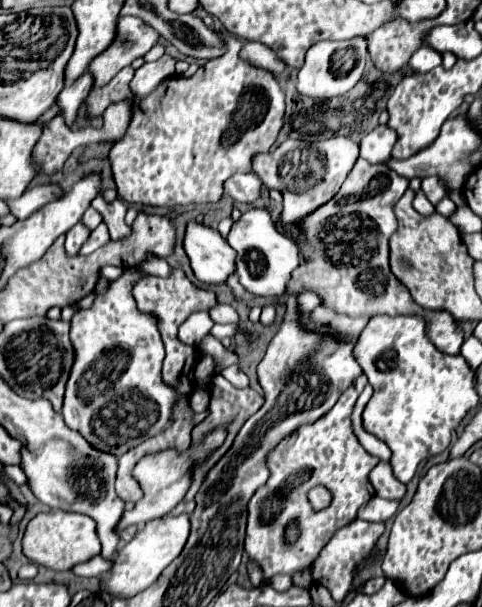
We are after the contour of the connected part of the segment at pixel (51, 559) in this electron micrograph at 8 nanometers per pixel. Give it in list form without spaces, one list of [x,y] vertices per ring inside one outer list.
[[[61,509],[39,513],[29,521],[25,535],[23,535],[23,553],[31,561],[39,565],[47,565],[55,571],[67,571],[73,565],[95,557],[99,551],[101,551],[101,543],[97,539],[95,521],[81,513],[69,513]]]

